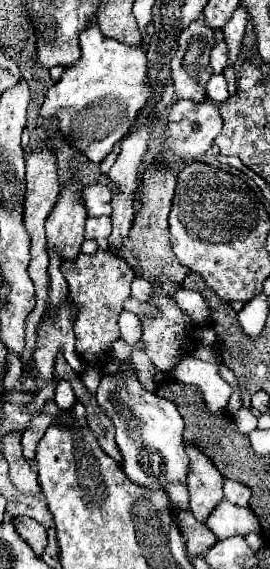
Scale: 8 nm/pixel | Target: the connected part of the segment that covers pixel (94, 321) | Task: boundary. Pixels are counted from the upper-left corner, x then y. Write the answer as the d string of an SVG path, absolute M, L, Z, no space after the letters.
M98 250L94 256L86 256L80 252L80 256L74 262L62 262L62 274L68 282L70 302L76 308L76 352L86 366L104 372L108 356L112 352L112 342L120 340L118 314L124 310L124 302L130 298L134 272L124 260L112 256L110 252Z

